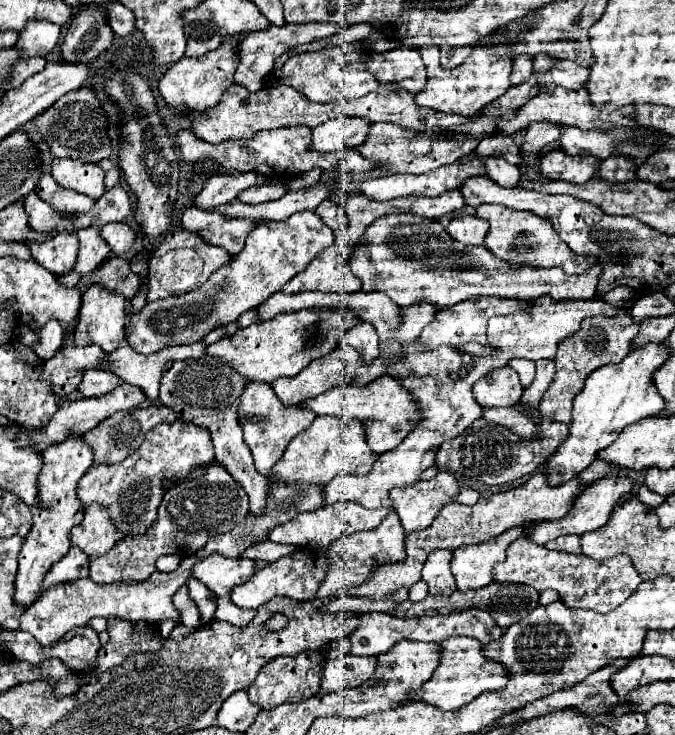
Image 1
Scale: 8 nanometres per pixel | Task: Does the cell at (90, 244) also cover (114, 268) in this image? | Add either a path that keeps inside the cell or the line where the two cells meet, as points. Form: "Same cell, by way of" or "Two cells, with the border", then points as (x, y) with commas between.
Two cells, with the border (81, 285), (81, 280), (87, 274), (90, 274), (92, 271), (98, 269), (98, 267), (101, 267), (101, 264), (112, 255)

